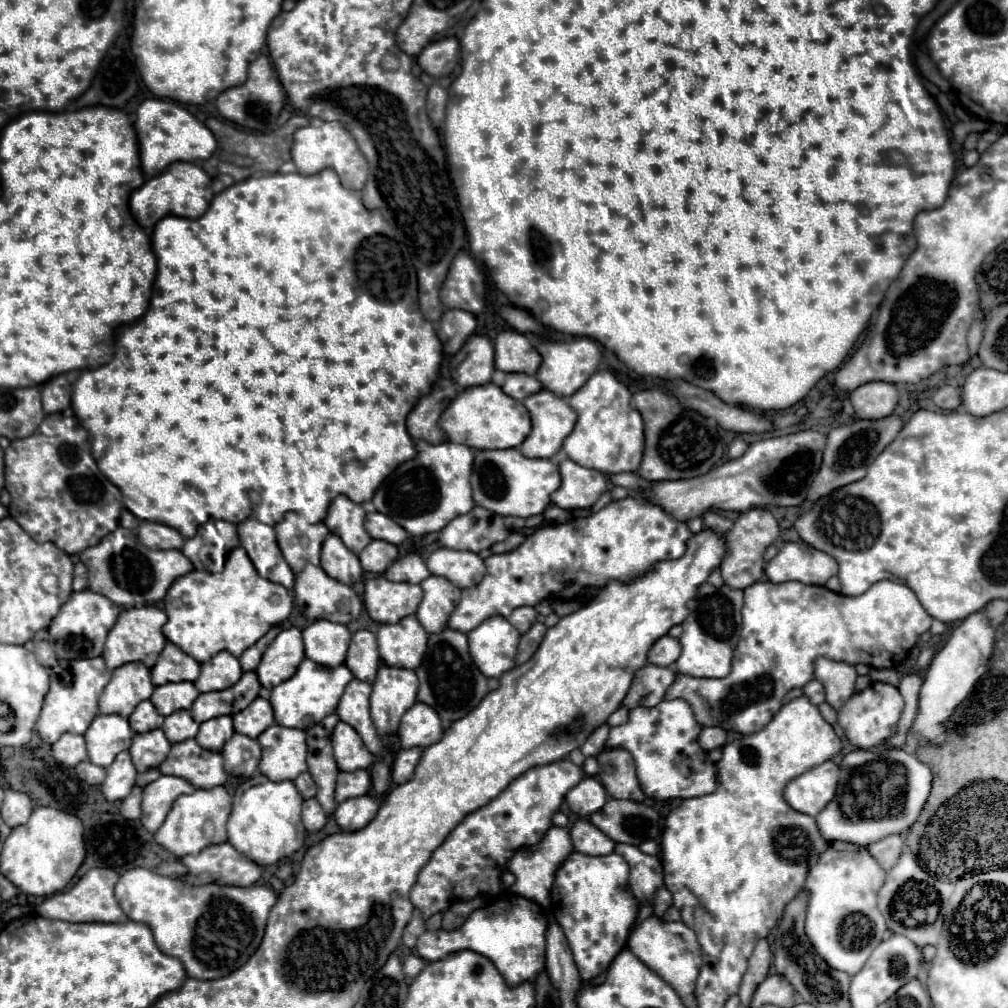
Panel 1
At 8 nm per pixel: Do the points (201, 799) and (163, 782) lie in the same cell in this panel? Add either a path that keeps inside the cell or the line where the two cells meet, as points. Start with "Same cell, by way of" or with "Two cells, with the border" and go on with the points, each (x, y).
Two cells, with the border (154, 835), (164, 823), (174, 802), (180, 796), (193, 794), (197, 789)

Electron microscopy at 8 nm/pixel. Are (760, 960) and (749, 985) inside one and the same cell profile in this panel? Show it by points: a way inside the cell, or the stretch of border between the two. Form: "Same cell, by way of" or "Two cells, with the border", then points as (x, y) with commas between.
Same cell, by way of (757, 974)

